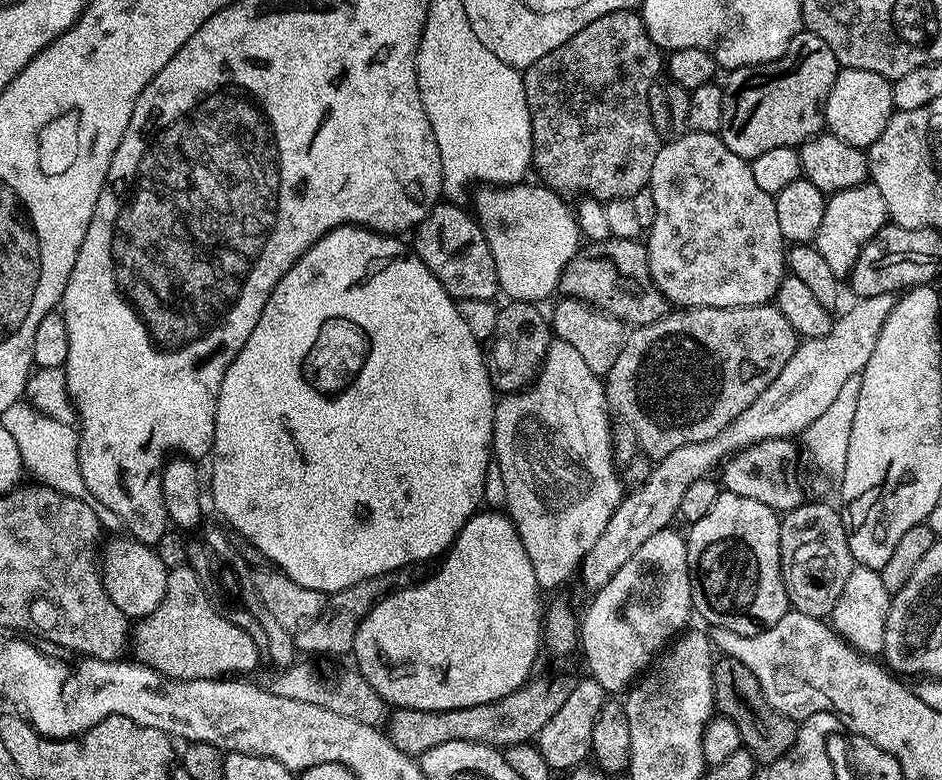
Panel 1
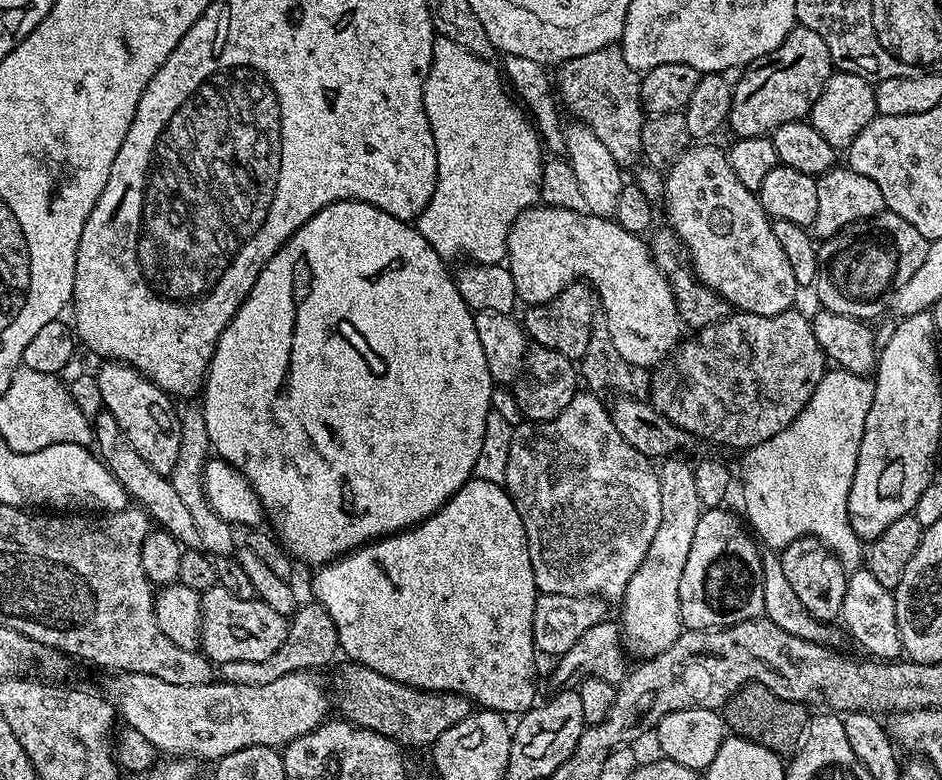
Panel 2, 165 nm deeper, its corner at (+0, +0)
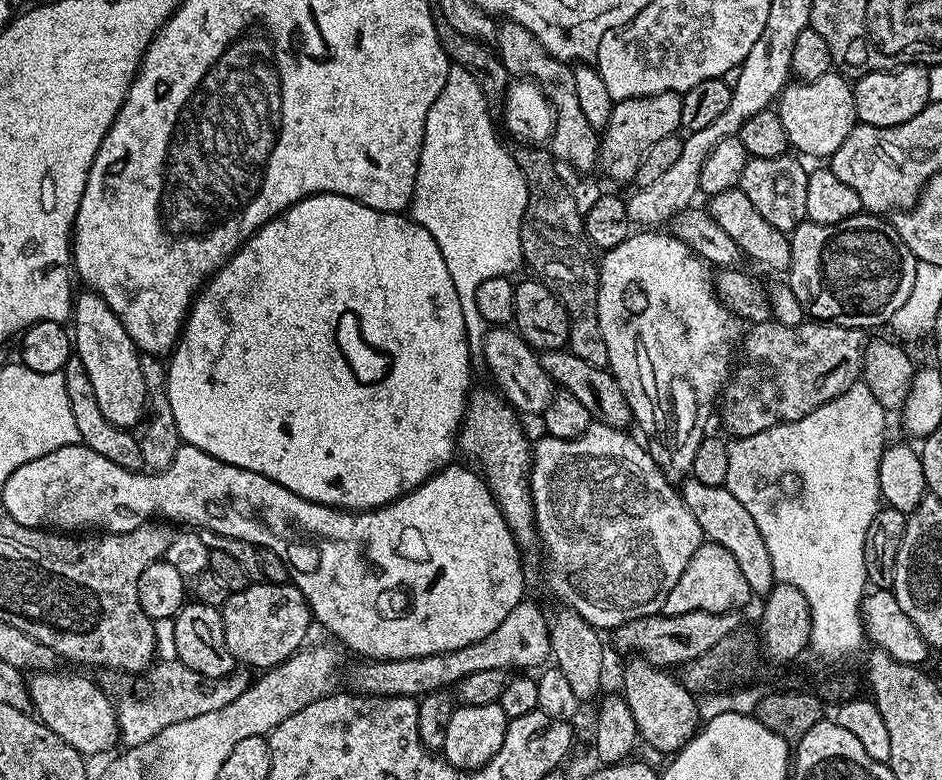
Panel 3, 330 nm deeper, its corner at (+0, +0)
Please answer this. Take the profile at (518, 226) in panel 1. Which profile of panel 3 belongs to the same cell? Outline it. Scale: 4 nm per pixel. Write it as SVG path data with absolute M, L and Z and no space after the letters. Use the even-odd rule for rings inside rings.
M640 230L635 234L629 234L625 240L618 242L618 246L607 249L599 257L598 267L600 269L598 322L602 326L602 338L606 338L608 368L613 378L618 382L622 394L626 394L626 402L628 403L628 409L632 412L633 421L637 425L640 423L641 430L648 435L648 453L652 455L656 465L664 471L664 477L667 480L673 482L683 481L691 473L694 453L698 450L698 442L702 442L706 435L704 427L707 426L708 419L711 416L713 419L714 409L718 404L718 397L723 393L724 385L728 383L728 377L733 371L734 363L732 364L732 355L735 352L737 355L738 349L742 344L742 321L717 296L714 287L714 276L710 271L709 265L701 260L690 246L686 246L676 236L669 234L667 231Z

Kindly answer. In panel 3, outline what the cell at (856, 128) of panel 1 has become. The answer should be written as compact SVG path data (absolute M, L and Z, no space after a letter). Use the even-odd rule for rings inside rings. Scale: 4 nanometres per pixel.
M833 70L822 74L822 78L789 83L780 93L778 111L782 126L786 129L789 145L793 149L797 148L795 151L801 157L830 158L834 150L838 150L838 146L846 142L846 134L850 134L850 130L856 127L858 121L854 110L852 84L843 79L847 80L839 71Z

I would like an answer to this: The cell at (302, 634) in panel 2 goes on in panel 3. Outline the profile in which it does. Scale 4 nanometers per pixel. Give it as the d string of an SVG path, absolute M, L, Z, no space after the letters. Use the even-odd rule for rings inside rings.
M169 658L153 663L147 672L139 677L137 696L128 696L116 707L116 727L118 740L125 749L136 748L154 738L166 726L174 726L183 720L198 718L198 714L210 714L210 710L222 710L238 698L249 686L250 677L247 671L234 670L229 676L222 678L206 678L198 674L198 670L190 670L182 661Z

